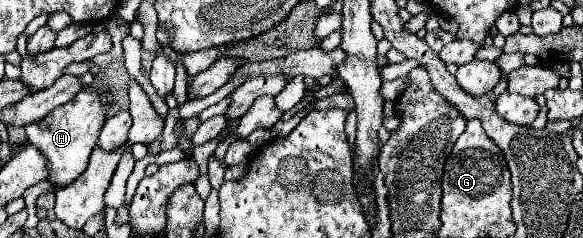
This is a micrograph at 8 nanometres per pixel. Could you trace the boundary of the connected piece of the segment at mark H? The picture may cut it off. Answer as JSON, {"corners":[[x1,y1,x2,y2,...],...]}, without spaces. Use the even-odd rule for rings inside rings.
{"corners":[[84,88,84,90,80,90,80,94,76,94,76,98,72,98,64,106,58,106,56,110,52,110,52,114,48,114,40,122,32,122,24,128,28,142,36,150,40,150,40,154,46,158,46,166,48,166,46,182,50,182,56,188,64,188,86,170,90,152,96,146,98,134,106,120,108,104,112,100,114,98,106,90]]}

